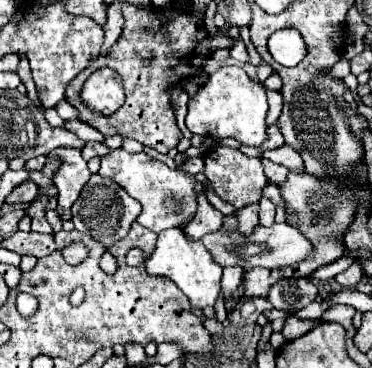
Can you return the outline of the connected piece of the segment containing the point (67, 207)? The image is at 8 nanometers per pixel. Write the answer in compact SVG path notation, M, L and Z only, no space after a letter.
M59 147L51 151L51 157L57 157L61 161L59 169L53 173L53 183L59 189L57 213L61 221L67 221L71 219L71 205L77 201L83 185L91 177L91 171L87 169L87 161L77 149Z

